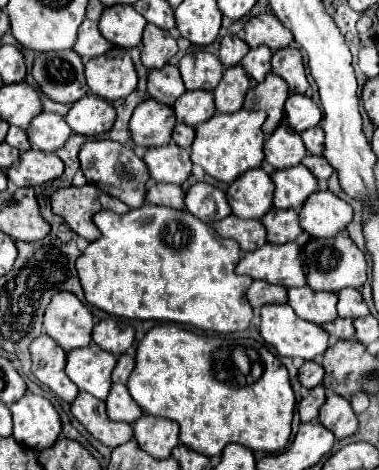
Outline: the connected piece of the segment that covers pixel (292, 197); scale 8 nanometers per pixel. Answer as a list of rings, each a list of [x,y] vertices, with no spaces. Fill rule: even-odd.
[[[292,166],[288,170],[276,170],[272,174],[274,180],[274,206],[276,208],[292,208],[292,210],[300,210],[302,204],[306,202],[306,198],[320,190],[318,188],[318,180],[314,178],[314,174],[304,166]]]

